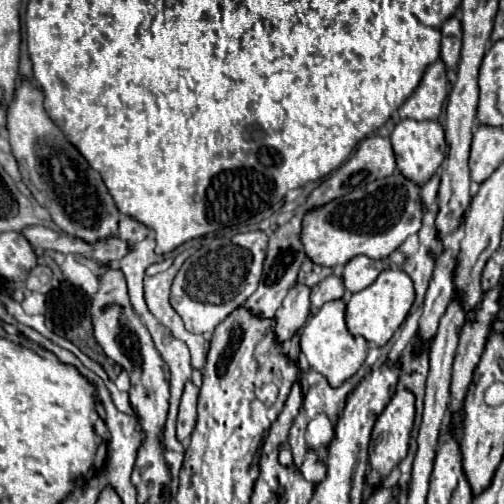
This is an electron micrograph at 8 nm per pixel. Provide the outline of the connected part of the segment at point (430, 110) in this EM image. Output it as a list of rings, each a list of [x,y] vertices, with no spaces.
[[[441,60],[433,62],[417,90],[399,108],[401,118],[413,120],[437,120],[447,98],[447,68]]]

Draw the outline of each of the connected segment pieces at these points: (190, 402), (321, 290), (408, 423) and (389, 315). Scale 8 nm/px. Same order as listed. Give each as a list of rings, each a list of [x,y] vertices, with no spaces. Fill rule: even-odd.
[[[187,380],[185,388],[183,388],[181,404],[179,404],[179,416],[177,416],[177,440],[179,442],[189,438],[191,432],[195,430],[195,422],[197,422],[197,396],[199,396],[199,388],[191,380]]]
[[[327,276],[311,290],[311,308],[321,308],[325,302],[339,300],[343,296],[345,296],[345,288],[339,276]]]
[[[399,388],[373,426],[373,434],[369,442],[369,460],[371,460],[371,472],[367,476],[369,488],[381,484],[389,476],[389,472],[407,456],[413,422],[415,422],[415,394],[407,388]]]
[[[399,268],[383,270],[371,286],[349,296],[349,300],[345,304],[347,330],[353,336],[363,336],[367,342],[383,346],[393,336],[393,332],[403,324],[413,300],[415,300],[415,290],[413,290],[411,278]]]

